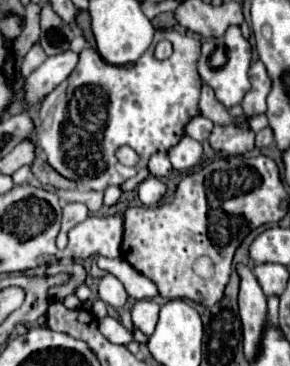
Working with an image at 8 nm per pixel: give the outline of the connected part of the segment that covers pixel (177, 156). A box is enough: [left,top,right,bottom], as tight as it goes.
[168,135,202,171]

